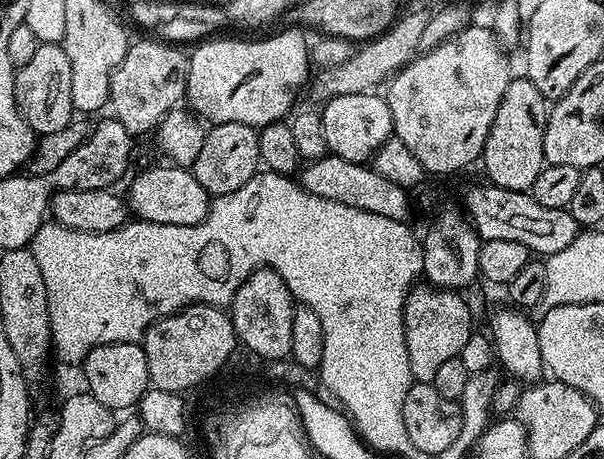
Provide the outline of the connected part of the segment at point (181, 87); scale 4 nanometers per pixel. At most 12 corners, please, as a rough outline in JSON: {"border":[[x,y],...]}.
{"border":[[132,41],[111,77],[110,113],[151,134],[187,97],[188,55]]}

